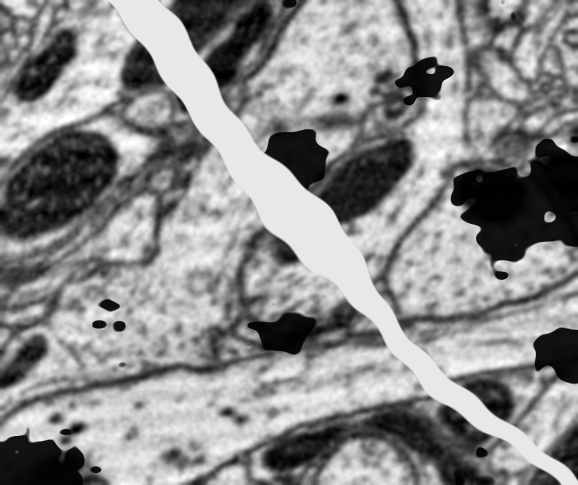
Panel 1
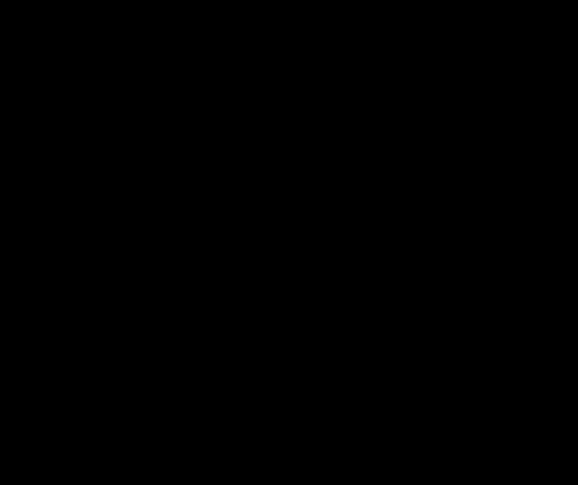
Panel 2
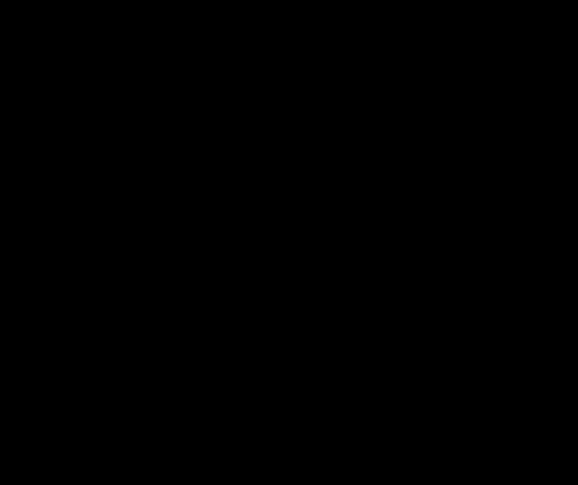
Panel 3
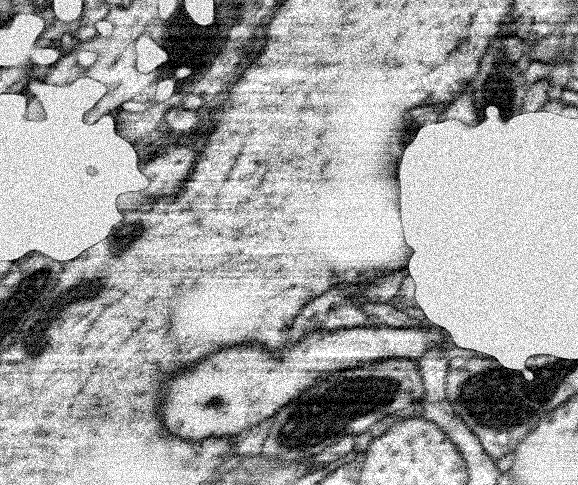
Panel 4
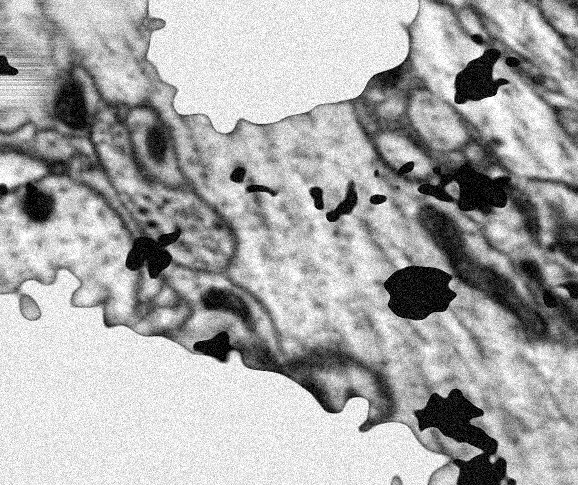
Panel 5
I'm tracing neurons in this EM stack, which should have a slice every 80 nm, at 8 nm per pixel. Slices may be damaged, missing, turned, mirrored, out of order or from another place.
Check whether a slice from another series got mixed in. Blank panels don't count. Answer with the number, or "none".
none

